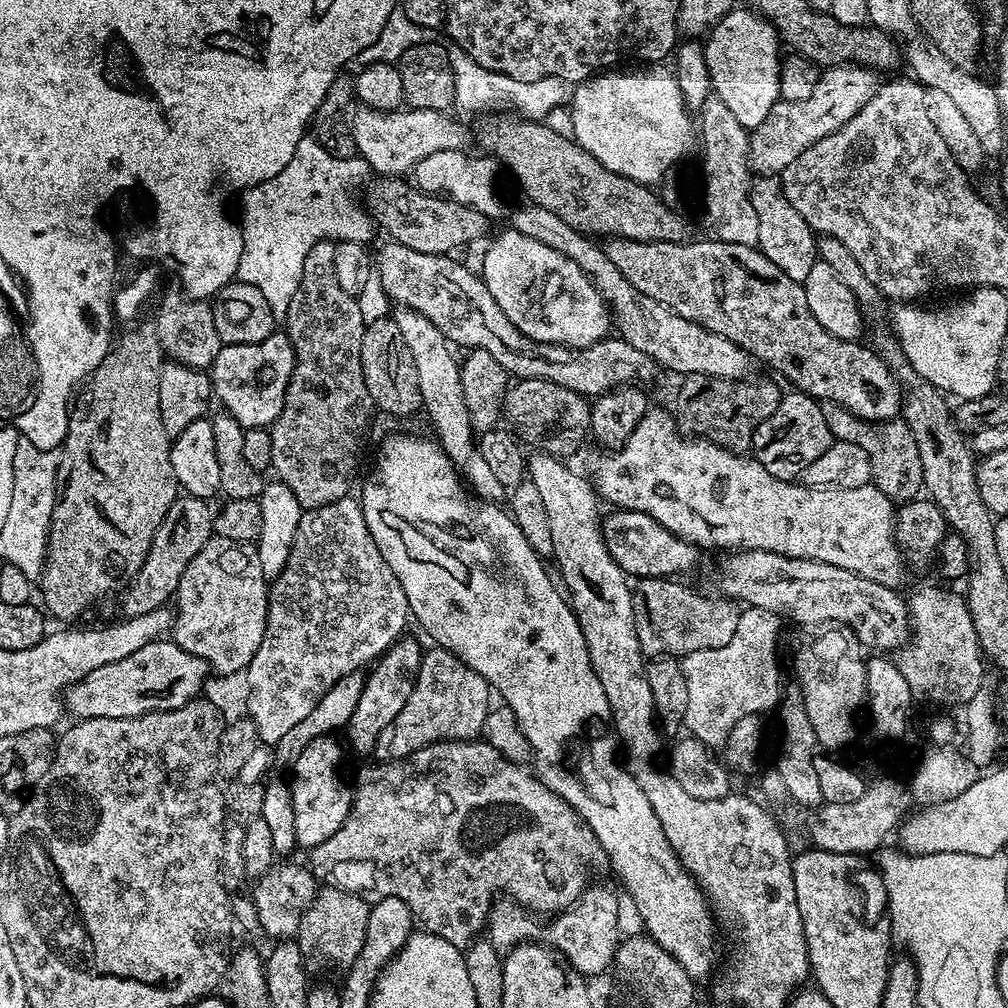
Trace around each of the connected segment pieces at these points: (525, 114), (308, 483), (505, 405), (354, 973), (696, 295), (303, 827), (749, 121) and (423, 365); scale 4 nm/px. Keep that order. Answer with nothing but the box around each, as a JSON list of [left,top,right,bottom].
[[448,47,574,122],[270,240,374,510],[502,380,592,458],[339,898,414,1005],[603,236,902,420],[290,735,353,850],[703,6,782,128],[392,306,506,500]]

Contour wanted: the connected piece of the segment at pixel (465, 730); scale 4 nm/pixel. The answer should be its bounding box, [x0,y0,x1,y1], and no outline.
[374,646,490,761]

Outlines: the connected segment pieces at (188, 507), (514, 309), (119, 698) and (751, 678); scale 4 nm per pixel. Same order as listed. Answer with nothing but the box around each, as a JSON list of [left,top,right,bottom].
[[124,494,214,617],[482,230,614,348],[62,638,210,720],[680,607,782,746]]

